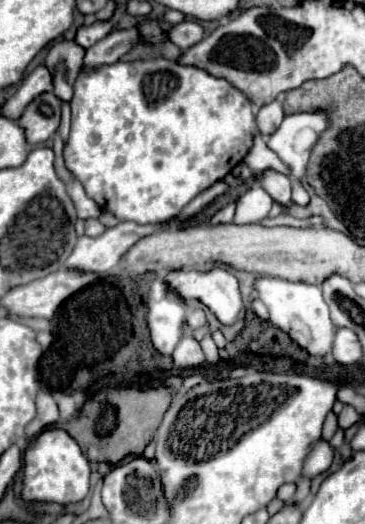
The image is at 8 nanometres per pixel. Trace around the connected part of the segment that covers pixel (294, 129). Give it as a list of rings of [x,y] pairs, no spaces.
[[[317,109],[317,111],[301,111],[301,113],[291,113],[283,119],[283,125],[269,137],[267,145],[279,155],[279,159],[283,163],[287,163],[291,167],[291,183],[293,183],[293,201],[297,205],[307,205],[309,201],[309,195],[307,191],[301,187],[301,177],[305,173],[305,165],[307,165],[307,159],[311,155],[311,149],[313,145],[317,143],[317,139],[321,137],[323,131],[327,131],[329,127],[329,113],[323,111],[323,109]]]

